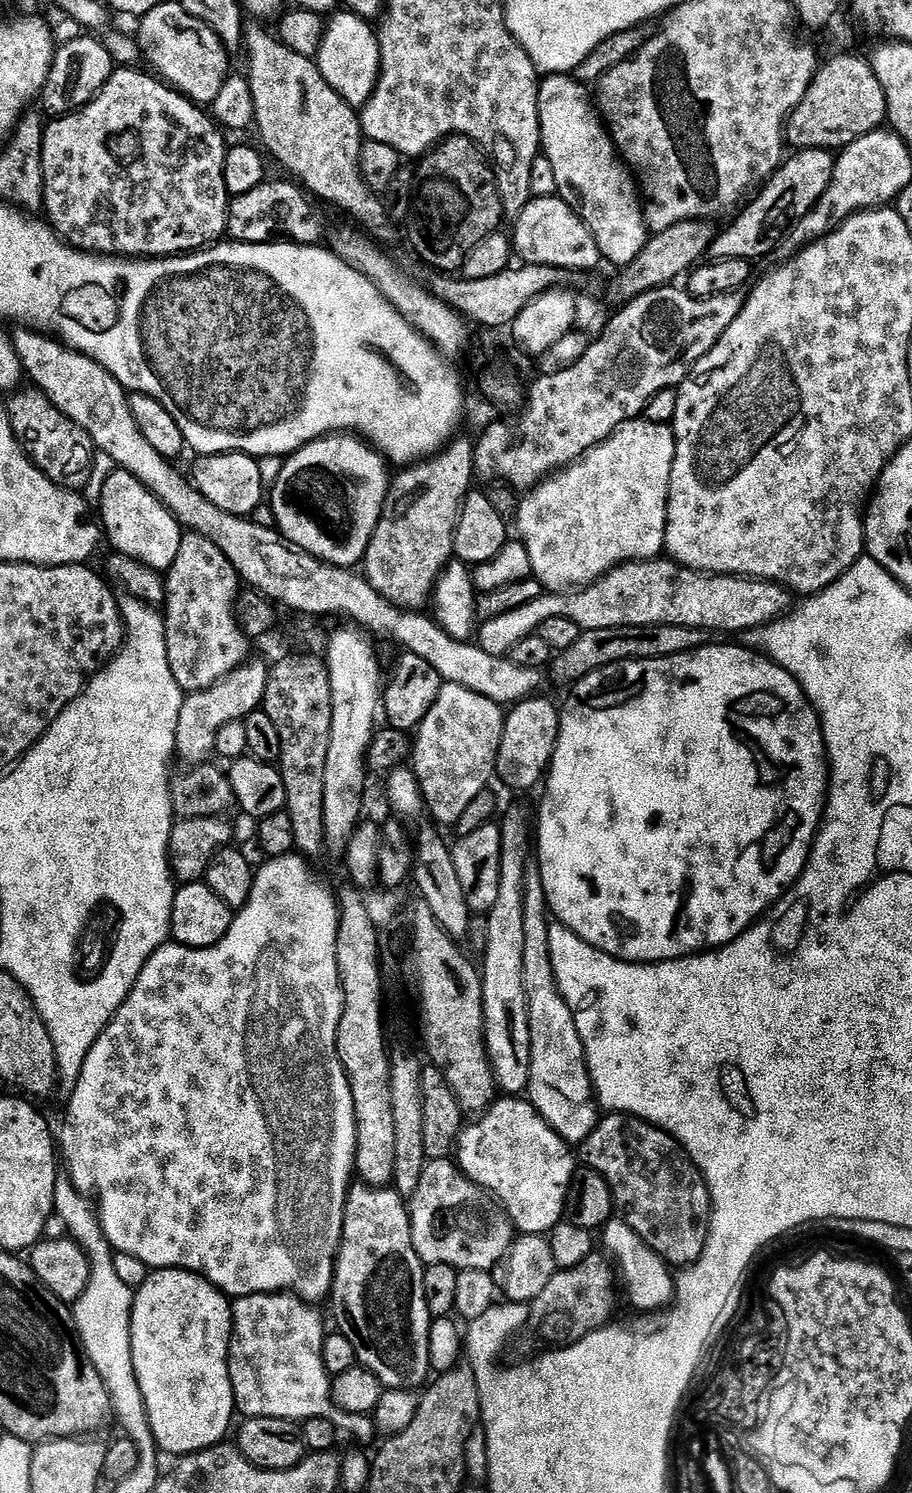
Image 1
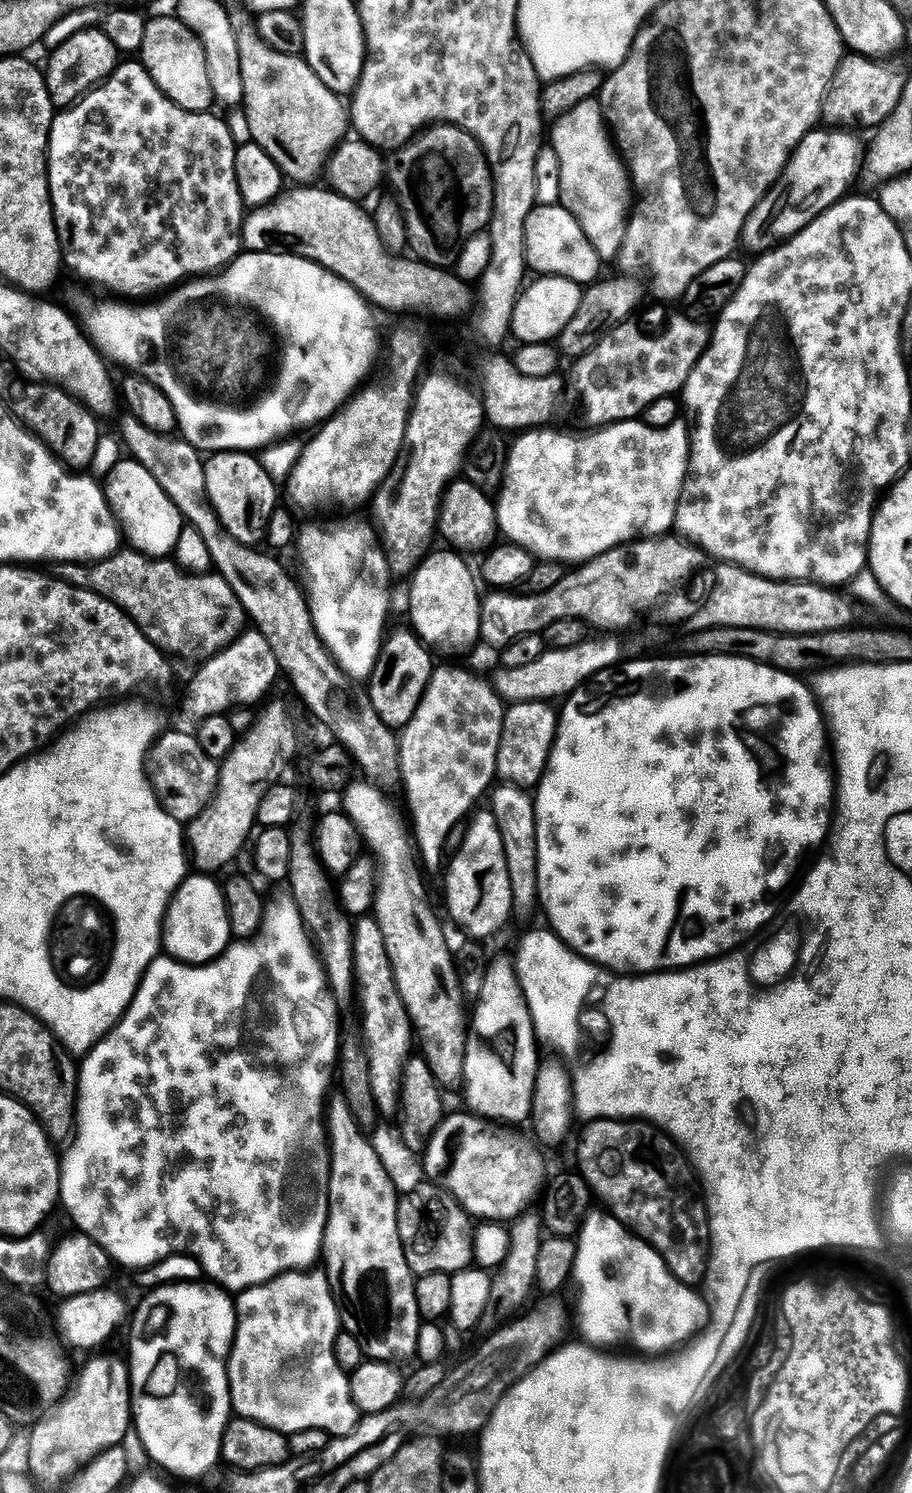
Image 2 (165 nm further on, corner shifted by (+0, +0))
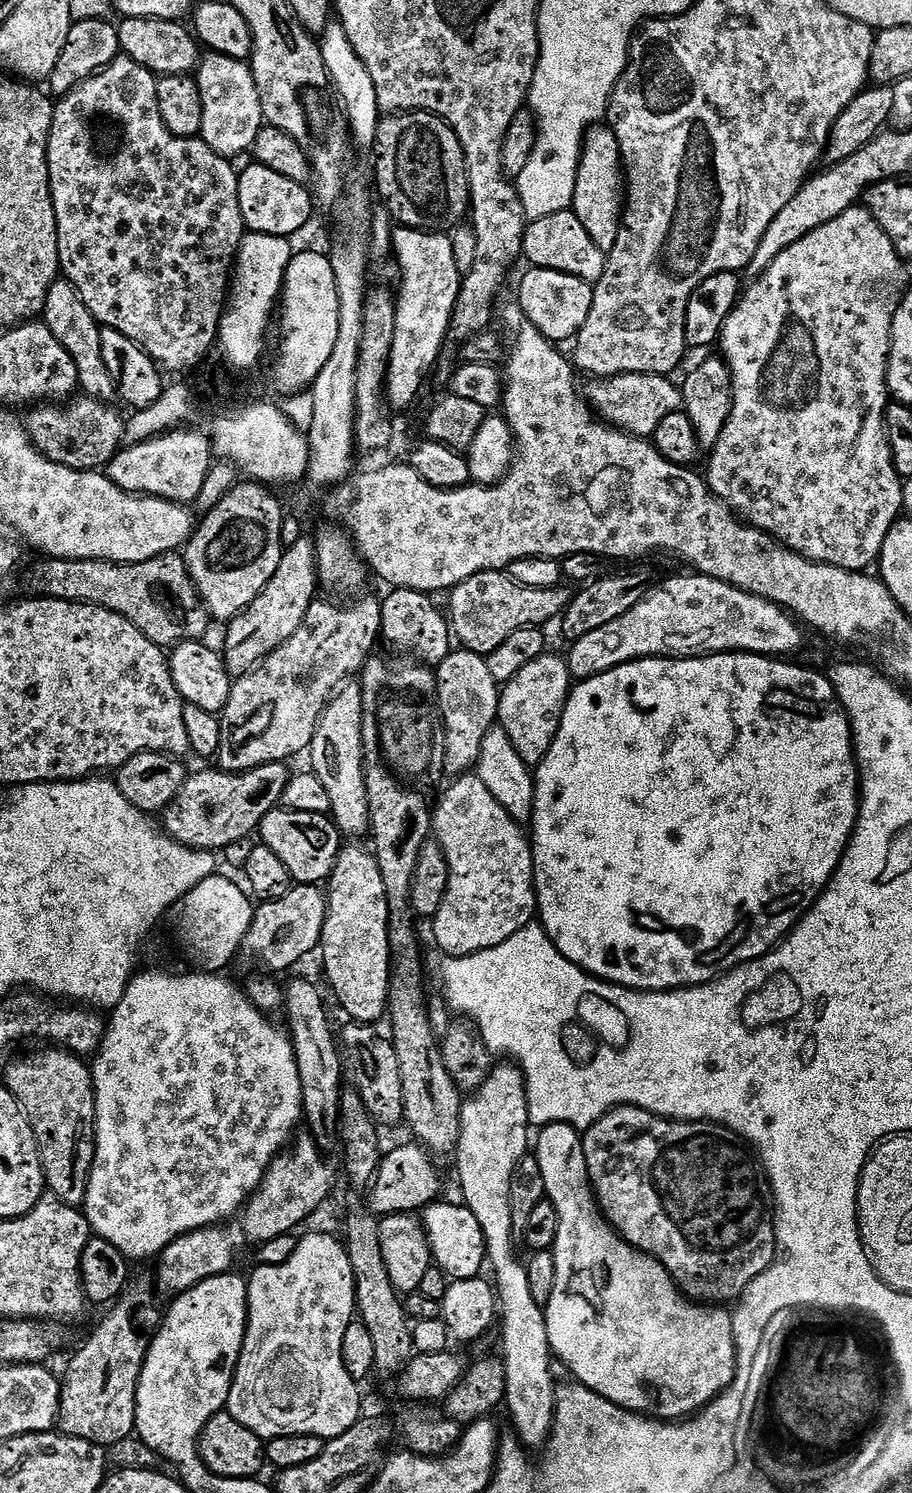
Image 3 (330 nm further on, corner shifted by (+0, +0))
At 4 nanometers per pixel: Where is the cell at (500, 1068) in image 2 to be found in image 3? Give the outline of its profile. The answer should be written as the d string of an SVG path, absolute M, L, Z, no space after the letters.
M500 1062L492 1068L489 1076L482 1082L479 1089L471 1093L460 1105L460 1141L454 1153L456 1172L460 1175L460 1188L464 1191L462 1204L473 1212L485 1235L487 1263L492 1266L491 1279L498 1297L498 1332L504 1343L504 1404L508 1408L508 1416L512 1419L511 1431L525 1449L543 1449L552 1435L552 1419L556 1413L556 1389L552 1384L552 1364L554 1353L548 1341L548 1317L545 1309L534 1302L530 1295L530 1278L523 1259L516 1260L512 1250L512 1211L510 1210L510 1178L514 1178L514 1170L522 1158L529 1155L530 1136L528 1131L528 1088L524 1085L524 1074L512 1062Z

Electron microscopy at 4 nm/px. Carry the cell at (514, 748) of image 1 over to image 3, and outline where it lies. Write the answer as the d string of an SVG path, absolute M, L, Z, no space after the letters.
M545 654L534 658L530 666L518 670L508 684L500 688L499 727L504 728L522 762L538 766L546 758L550 746L560 729L568 694L574 677L568 672L568 662L563 655Z

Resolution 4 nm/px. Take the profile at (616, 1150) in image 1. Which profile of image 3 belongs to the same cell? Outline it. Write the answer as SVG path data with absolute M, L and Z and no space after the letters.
M625 1106L613 1108L607 1112L598 1122L594 1122L583 1133L584 1153L586 1154L586 1166L592 1179L592 1190L596 1193L596 1202L600 1205L600 1211L609 1224L615 1228L627 1244L643 1252L645 1256L652 1256L664 1269L672 1275L672 1280L677 1288L693 1302L699 1302L705 1306L728 1306L739 1300L740 1295L772 1265L778 1255L776 1246L776 1221L774 1219L774 1197L772 1185L766 1179L766 1173L758 1159L757 1153L750 1147L737 1132L731 1132L723 1124L709 1124L703 1120L669 1120L657 1116L654 1112L647 1112L645 1108Z

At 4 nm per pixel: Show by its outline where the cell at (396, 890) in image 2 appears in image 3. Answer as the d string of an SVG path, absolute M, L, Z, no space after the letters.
M345 682L329 700L316 733L312 739L310 771L326 786L326 795L332 807L330 816L345 837L360 836L369 831L368 795L364 777L364 743L362 726L364 725L364 703L359 683Z

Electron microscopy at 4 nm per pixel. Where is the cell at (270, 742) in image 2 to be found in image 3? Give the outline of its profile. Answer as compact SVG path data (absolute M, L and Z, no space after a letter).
M364 596L361 600L356 600L353 604L348 604L343 608L340 604L331 604L328 600L317 598L313 600L310 610L306 610L306 618L302 618L302 626L298 630L294 630L294 634L290 638L286 638L286 642L282 642L282 646L278 646L278 650L274 650L264 659L257 668L252 671L243 673L233 683L229 694L229 701L219 714L220 725L222 726L222 742L220 743L220 754L218 757L218 768L222 772L249 772L252 768L257 768L263 764L278 764L281 762L291 761L291 756L296 756L299 752L307 753L312 746L312 739L316 733L316 727L320 721L320 716L324 712L329 700L332 699L334 693L339 689L340 685L345 683L349 678L355 677L357 673L363 669L365 662L374 654L377 649L378 641L381 639L382 633L380 623L382 622L382 614L380 613L381 601L375 600L372 596Z

